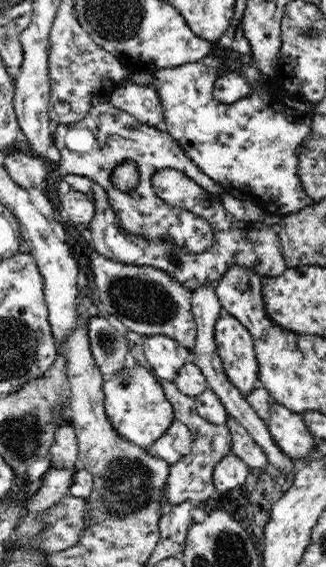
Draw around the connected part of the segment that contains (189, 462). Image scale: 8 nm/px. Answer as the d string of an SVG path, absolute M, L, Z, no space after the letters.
M163 381L163 389L165 389L166 397L169 398L171 405L174 406L175 420L179 420L187 426L194 438L192 453L171 466L169 485L166 489L166 504L175 506L185 501L189 501L191 504L205 502L216 491L212 477L215 465L232 453L233 440L231 440L230 425L227 422L214 425L213 422L201 417L194 404L195 398L189 397L179 390L174 382Z

